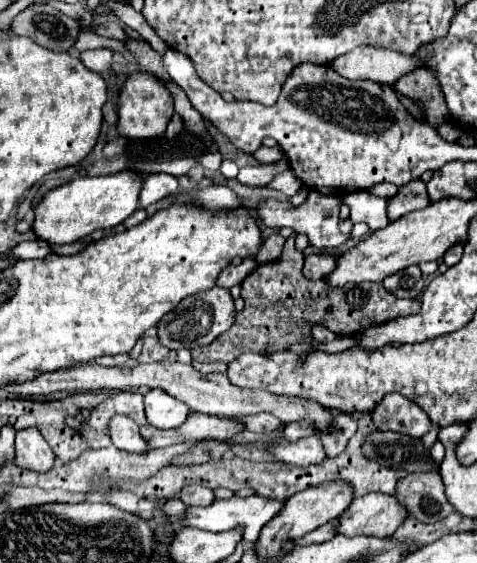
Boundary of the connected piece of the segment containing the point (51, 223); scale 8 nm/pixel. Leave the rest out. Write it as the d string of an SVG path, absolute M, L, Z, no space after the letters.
M120 171L106 177L80 177L54 187L34 207L32 231L48 245L68 245L92 235L98 229L116 227L138 207L142 179L144 175L140 173Z

